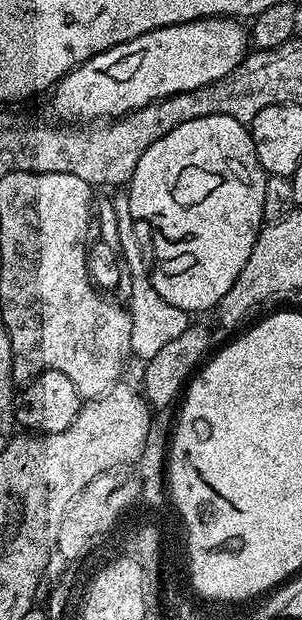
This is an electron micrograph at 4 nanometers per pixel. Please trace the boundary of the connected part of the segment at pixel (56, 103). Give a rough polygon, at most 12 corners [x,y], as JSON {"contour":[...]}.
{"contour":[[231,16],[150,30],[51,89],[64,122],[119,118],[226,78]]}

